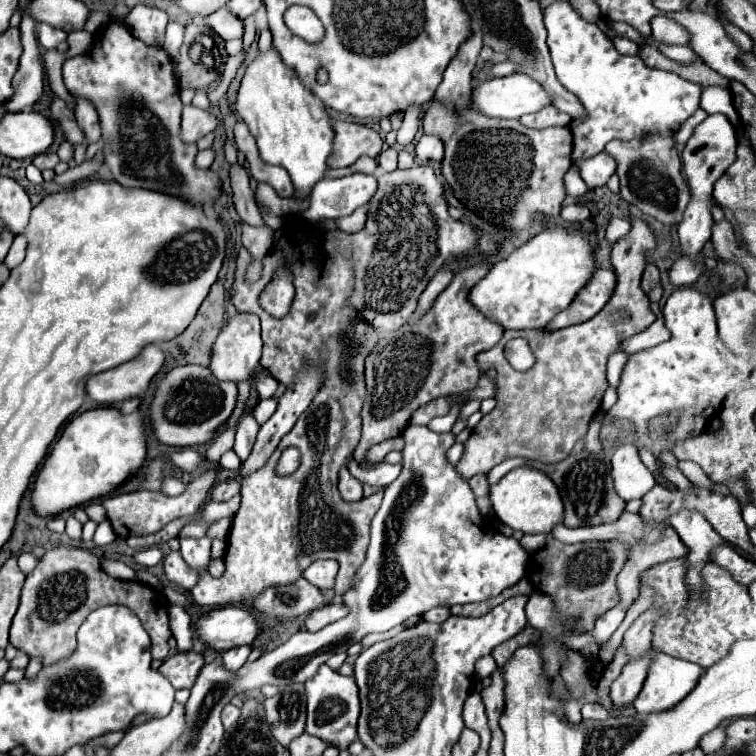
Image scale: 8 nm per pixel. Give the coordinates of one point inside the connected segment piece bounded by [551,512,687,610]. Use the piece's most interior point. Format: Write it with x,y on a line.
648,547

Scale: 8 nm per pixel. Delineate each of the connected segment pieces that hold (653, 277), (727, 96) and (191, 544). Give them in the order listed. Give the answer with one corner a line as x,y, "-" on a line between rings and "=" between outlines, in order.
647,264
645,272
643,272
643,280
641,280
641,288
645,294
649,294
655,286
659,286
659,270
655,264
=
707,86
707,88
703,88
701,108
707,114
725,114
727,120
733,126
737,126
737,122
739,122
739,114
737,114
735,106
731,104
731,92
725,90
725,88
719,88
719,86
=
181,538
181,556
191,568
205,568
211,560
211,538

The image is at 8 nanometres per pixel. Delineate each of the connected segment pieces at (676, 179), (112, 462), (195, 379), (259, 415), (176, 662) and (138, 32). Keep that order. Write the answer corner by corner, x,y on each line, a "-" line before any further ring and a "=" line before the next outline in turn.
643,136
635,140
611,140
603,148
617,162
617,176
621,178
621,196
637,206
643,214
661,220
663,224
679,224
689,202
687,182
681,176
681,160
675,150
673,136
=
103,406
103,408
95,408
95,410
87,410
79,416
75,416
63,430
61,438
55,442
51,454
47,456
33,492
31,492
31,500
33,500
33,508
39,516
55,516
63,510
71,510
75,506
81,506
89,500
107,496
109,492
113,492
119,484
123,484
129,476
133,476
145,462
147,458
147,440
145,440
145,420
143,414
139,410
127,414
121,414
117,408
113,406
=
181,366
173,368
157,388
151,402
149,416
159,442
187,448
211,442
219,428
229,420
237,400
237,386
233,382
219,382
205,366
=
277,398
259,400
259,404
257,404
257,406
255,406
255,410
253,410
255,420
257,420
259,424
265,424
265,422
267,422
267,420
273,416
275,408
277,408
=
177,652
175,656
163,660
158,671
171,682
176,690
191,689
201,666
203,666
201,654
197,654
197,652
=
143,4
133,6
133,10
127,14
125,20
131,34
151,46
163,46
167,22
169,22
167,12

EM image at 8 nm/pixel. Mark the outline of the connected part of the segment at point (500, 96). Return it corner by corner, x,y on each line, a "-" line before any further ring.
523,74
491,78
473,90
475,108
493,118
521,118
553,104
537,80

